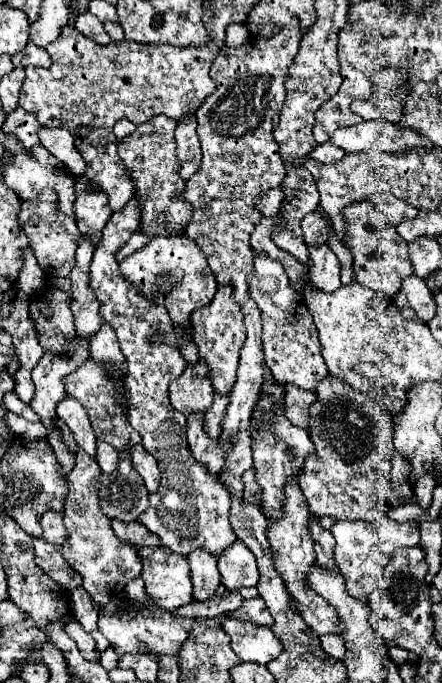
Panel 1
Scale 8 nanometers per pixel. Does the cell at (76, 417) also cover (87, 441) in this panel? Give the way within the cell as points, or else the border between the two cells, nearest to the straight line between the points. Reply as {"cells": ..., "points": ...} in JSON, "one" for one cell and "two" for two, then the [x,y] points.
{"cells":"one","points":[[86,428]]}

